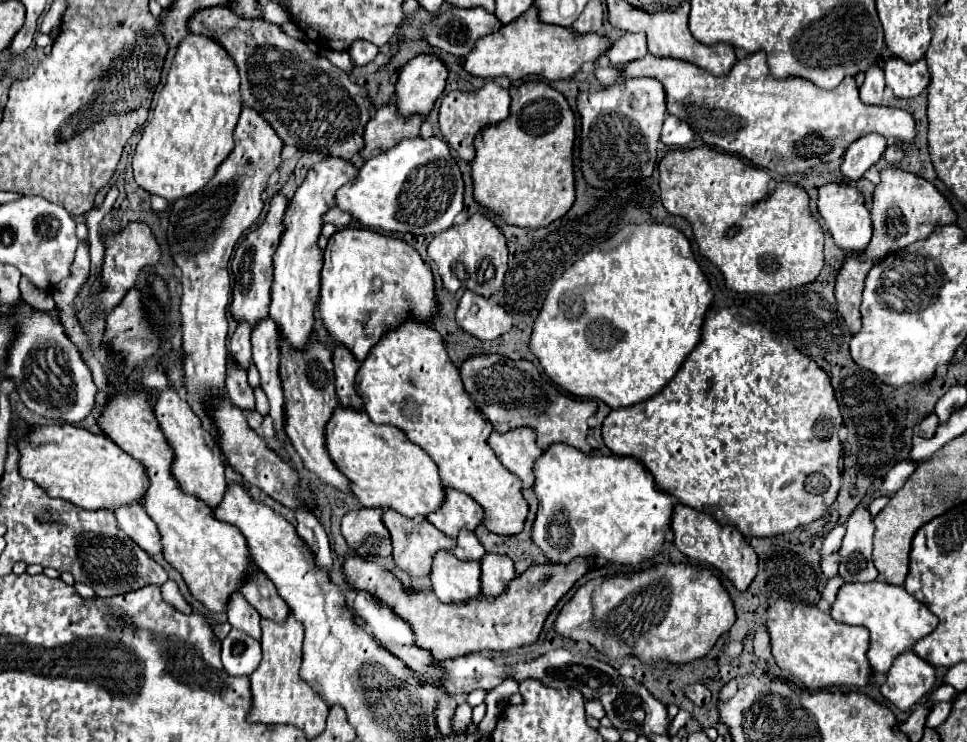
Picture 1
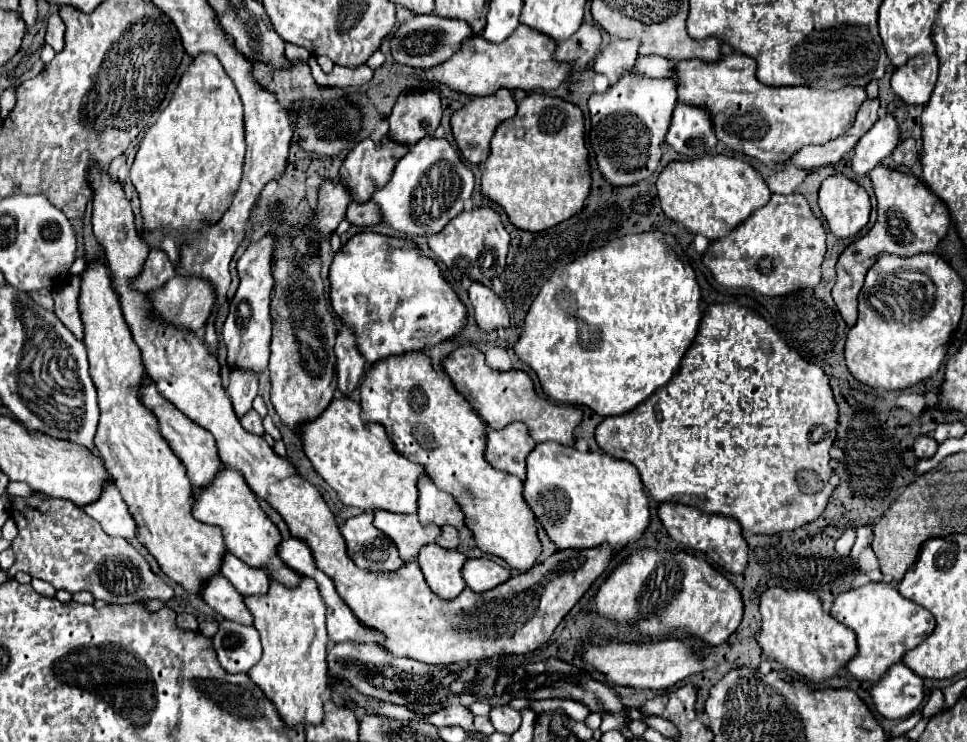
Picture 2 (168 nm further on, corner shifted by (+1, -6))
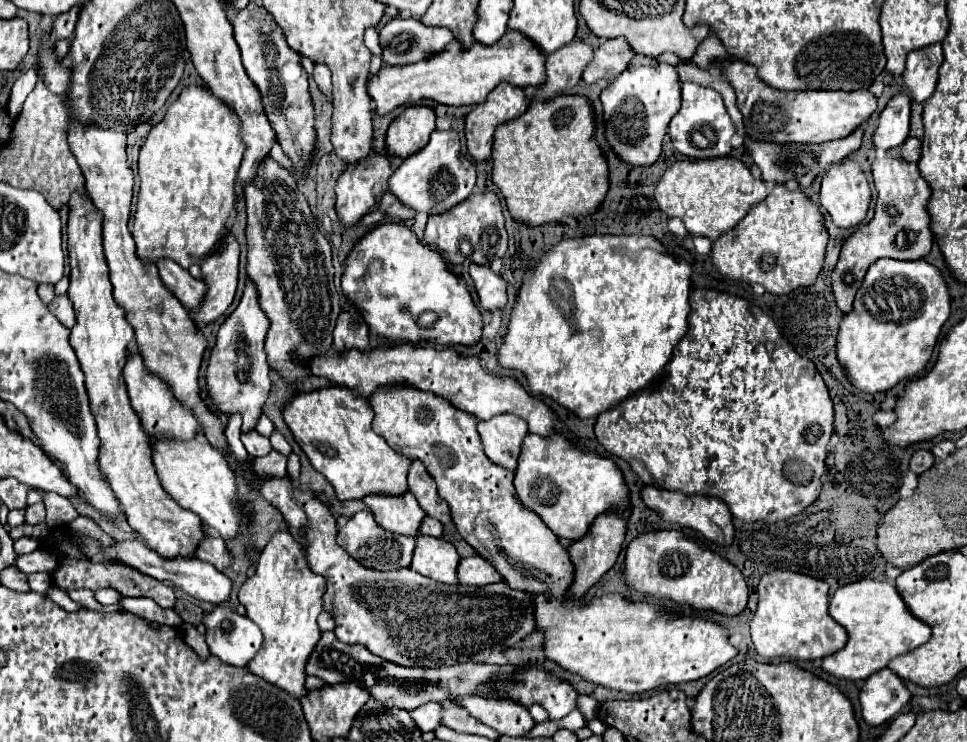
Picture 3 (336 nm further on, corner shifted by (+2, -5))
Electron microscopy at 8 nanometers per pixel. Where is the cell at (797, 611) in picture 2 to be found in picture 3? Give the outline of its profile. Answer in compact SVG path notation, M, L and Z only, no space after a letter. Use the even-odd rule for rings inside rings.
M770 571L758 583L758 609L750 621L752 643L764 659L824 659L848 641L846 629L828 615L828 583L792 571Z

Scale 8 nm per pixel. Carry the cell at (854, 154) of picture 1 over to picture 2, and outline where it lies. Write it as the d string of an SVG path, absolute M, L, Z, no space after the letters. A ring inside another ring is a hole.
M891 116L877 120L877 124L863 134L853 148L851 170L859 176L869 174L883 158L887 158L899 144L899 128Z

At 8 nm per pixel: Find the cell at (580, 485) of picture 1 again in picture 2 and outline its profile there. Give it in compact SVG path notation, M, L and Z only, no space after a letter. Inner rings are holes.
M541 442L535 450L527 456L527 480L523 496L531 506L533 514L545 528L549 540L557 546L557 550L583 550L583 548L597 548L601 544L609 544L613 550L625 548L635 544L645 534L651 512L649 512L649 498L645 494L641 476L635 466L625 460L611 458L607 454L595 452L579 452L575 448L567 448L555 442Z

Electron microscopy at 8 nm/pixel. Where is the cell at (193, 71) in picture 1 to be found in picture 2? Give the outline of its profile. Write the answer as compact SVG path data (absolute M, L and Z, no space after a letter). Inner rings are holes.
M197 54L179 80L169 106L145 132L131 166L129 176L141 200L143 226L153 232L153 238L157 238L161 230L167 230L175 234L175 240L179 240L177 234L195 228L199 230L203 224L213 224L219 220L231 202L231 194L239 186L243 156L243 106L239 94L215 54Z

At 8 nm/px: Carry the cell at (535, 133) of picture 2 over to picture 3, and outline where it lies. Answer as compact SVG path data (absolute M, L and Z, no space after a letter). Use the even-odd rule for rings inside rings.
M560 95L546 103L532 101L524 115L496 129L492 149L492 181L504 193L508 211L516 221L528 225L560 223L564 217L590 215L598 209L610 189L610 171L604 151L594 139L594 129L596 127L590 101L580 95Z

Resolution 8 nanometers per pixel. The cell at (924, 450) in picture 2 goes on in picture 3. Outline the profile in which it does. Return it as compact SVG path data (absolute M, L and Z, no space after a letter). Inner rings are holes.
M916 451L914 457L910 459L910 471L916 475L922 475L924 471L928 471L934 463L934 455L930 451Z

